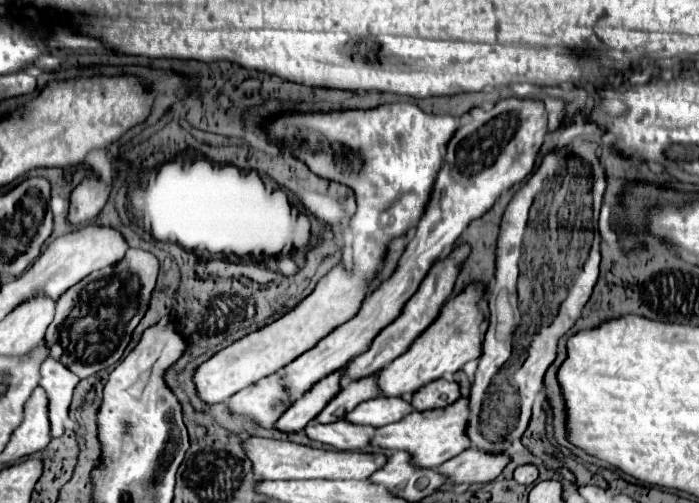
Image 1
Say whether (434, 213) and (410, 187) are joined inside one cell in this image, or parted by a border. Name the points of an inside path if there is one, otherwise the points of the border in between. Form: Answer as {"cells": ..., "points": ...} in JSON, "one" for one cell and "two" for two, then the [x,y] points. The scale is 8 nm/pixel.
{"cells":"two","points":[[413,229],[419,222],[422,212],[425,212],[425,207],[431,196],[433,183],[437,178],[437,173],[439,173],[442,163]]}

